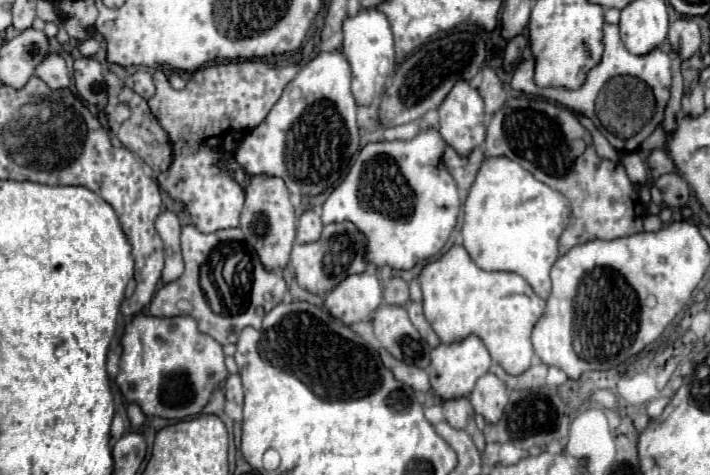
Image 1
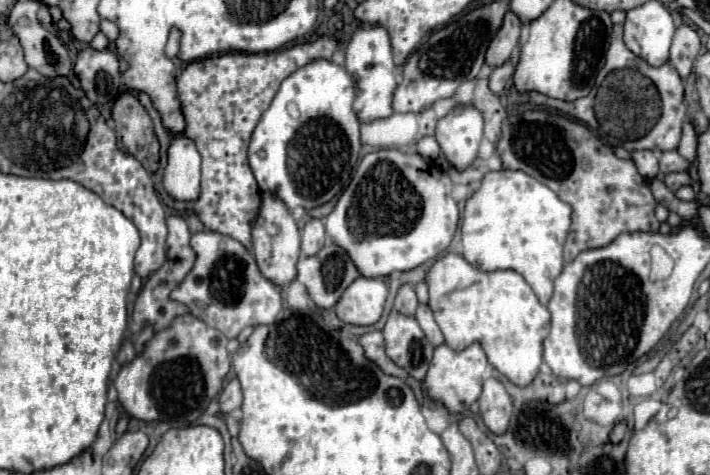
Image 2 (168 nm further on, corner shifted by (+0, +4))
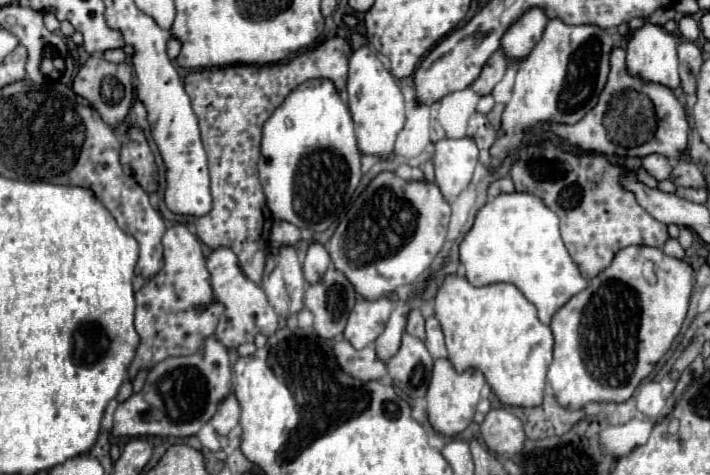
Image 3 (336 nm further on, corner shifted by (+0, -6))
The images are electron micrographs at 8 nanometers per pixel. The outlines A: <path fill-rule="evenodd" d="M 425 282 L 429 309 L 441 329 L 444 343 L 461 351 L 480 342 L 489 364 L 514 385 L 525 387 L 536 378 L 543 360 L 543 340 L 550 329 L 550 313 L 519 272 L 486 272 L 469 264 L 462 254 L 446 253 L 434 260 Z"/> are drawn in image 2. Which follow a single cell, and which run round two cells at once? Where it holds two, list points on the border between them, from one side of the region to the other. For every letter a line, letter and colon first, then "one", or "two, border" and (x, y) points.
A: one

